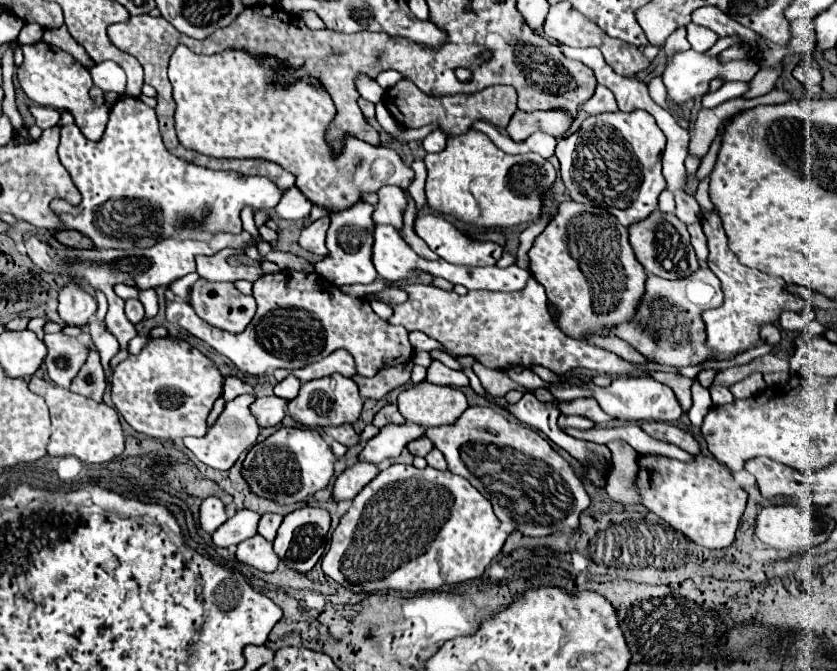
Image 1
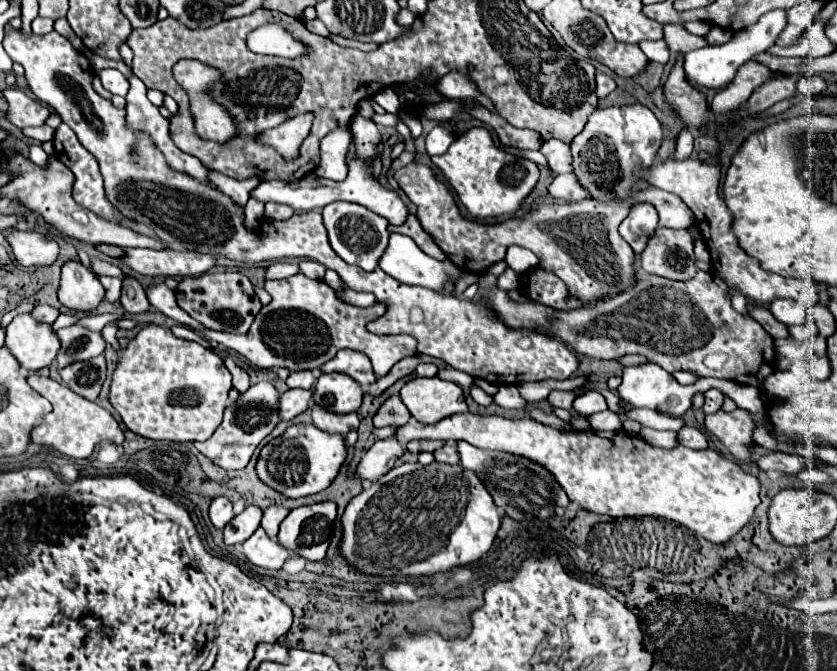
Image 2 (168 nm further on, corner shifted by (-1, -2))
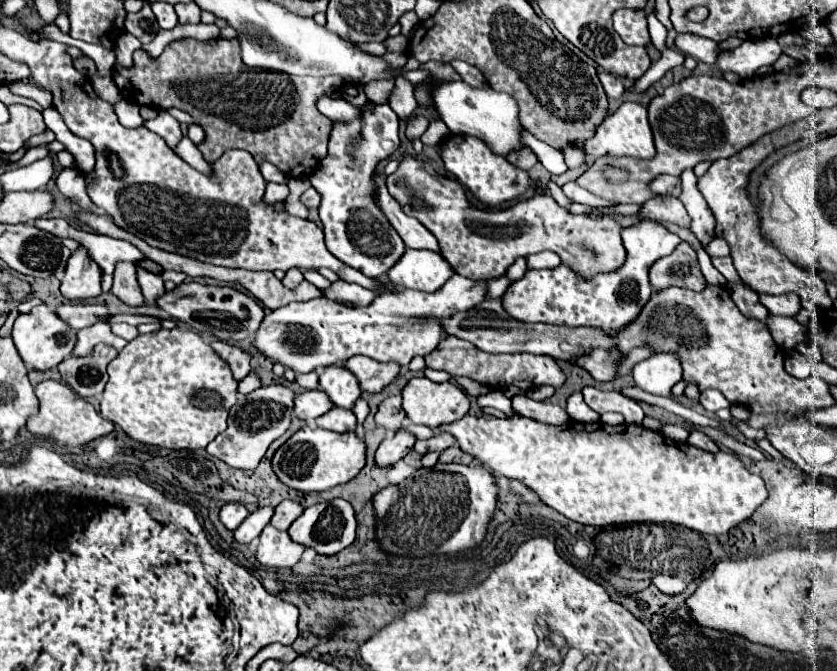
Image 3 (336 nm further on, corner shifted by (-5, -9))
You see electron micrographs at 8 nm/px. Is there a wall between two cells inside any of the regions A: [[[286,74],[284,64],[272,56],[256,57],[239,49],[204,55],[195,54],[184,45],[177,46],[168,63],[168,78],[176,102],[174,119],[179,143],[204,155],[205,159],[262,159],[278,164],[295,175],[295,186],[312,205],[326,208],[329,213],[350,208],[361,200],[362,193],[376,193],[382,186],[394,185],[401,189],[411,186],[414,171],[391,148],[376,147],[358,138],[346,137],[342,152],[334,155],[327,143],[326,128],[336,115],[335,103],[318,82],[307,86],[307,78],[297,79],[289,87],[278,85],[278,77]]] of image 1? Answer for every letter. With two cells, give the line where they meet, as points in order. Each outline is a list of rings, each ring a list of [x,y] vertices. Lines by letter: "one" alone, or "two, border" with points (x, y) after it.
A: one

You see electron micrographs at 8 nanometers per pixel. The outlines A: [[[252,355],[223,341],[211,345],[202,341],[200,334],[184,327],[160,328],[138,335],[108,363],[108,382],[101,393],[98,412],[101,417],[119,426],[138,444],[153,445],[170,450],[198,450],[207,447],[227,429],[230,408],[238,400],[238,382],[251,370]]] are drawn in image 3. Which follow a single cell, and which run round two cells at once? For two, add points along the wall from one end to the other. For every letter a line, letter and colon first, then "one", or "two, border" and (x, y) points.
A: two, border (210, 346), (228, 365), (231, 373), (238, 381)

